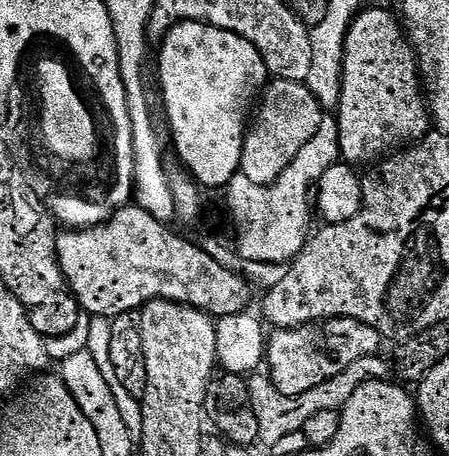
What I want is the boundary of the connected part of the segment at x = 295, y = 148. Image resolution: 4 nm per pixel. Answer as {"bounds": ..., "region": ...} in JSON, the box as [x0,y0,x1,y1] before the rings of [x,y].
{"bounds":[241,81,325,186],"region":[[[272,81],[262,98],[263,107],[259,110],[259,119],[256,122],[254,119],[247,131],[247,139],[243,142],[241,172],[249,176],[253,184],[271,186],[293,164],[297,152],[301,152],[301,148],[305,148],[305,144],[313,140],[317,128],[321,128],[325,111],[309,87],[301,82]]]}

